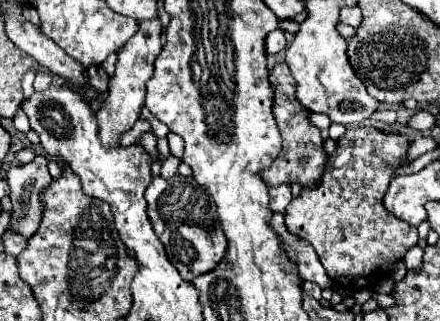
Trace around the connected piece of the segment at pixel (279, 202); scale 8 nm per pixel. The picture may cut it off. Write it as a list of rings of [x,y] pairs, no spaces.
[[[280,184],[280,186],[270,186],[268,188],[268,196],[270,196],[270,208],[274,212],[284,212],[286,206],[292,200],[292,192],[290,192],[290,184]]]

